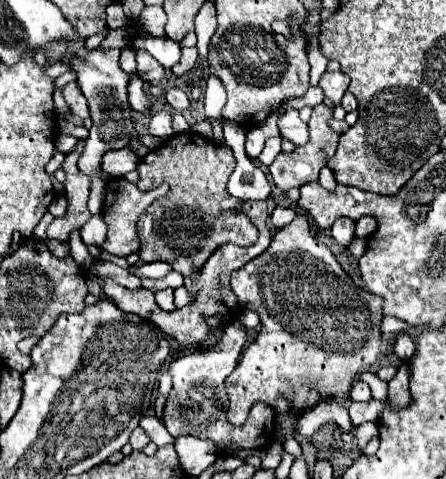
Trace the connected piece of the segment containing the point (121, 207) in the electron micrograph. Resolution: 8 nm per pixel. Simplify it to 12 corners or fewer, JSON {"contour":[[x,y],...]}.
{"contour":[[123,177],[107,181],[103,251],[139,251],[137,219],[169,185],[139,191]]}

